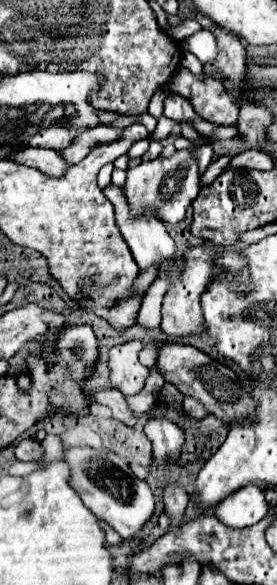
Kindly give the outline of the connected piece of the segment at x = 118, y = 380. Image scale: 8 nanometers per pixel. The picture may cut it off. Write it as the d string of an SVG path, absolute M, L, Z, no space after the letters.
M128 341L122 345L114 345L108 351L108 371L110 383L124 395L140 393L150 369L138 361L138 353L144 347L144 341Z

